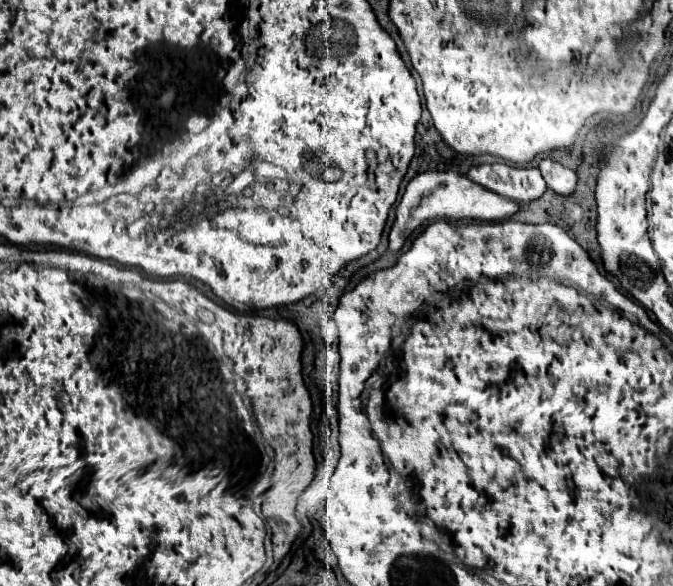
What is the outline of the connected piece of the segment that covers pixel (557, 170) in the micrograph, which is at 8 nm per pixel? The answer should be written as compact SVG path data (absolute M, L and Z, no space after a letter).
M544 159L540 161L538 169L542 171L542 177L548 185L548 189L556 191L558 195L572 195L574 189L576 189L576 173L564 165L560 165L558 161L554 159Z

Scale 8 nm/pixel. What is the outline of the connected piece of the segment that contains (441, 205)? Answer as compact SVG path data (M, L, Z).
M426 171L416 175L396 207L396 221L390 231L388 253L396 253L408 235L412 235L420 225L432 219L478 219L478 221L502 221L516 213L518 203L506 203L506 199L498 199L498 195L490 195L490 191L482 191L476 183L470 183L466 175L456 171Z

